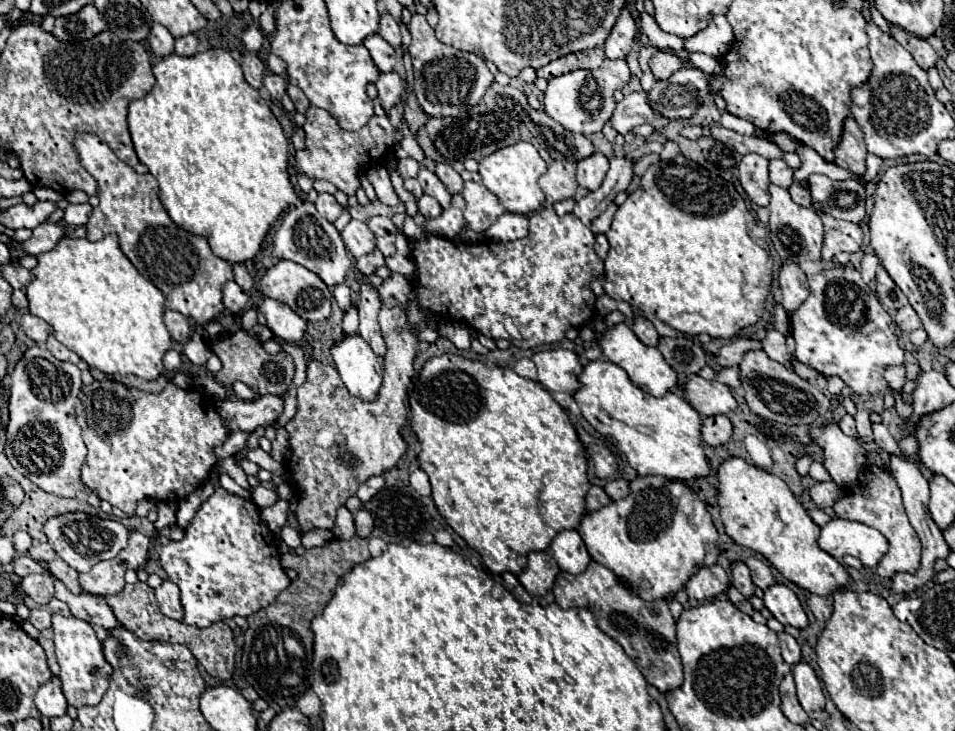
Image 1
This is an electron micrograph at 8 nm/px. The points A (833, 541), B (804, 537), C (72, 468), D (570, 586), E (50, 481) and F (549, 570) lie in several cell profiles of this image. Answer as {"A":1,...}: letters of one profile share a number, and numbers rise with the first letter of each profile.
{"A":1,"B":2,"C":3,"D":4,"E":3,"F":5}

